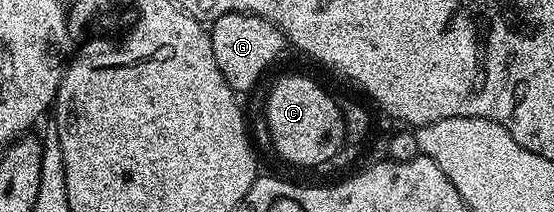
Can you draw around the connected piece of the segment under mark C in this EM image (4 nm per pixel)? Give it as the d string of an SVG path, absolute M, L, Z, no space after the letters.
M285 75L270 89L263 118L269 124L272 150L297 167L321 167L347 143L340 102L305 75Z

